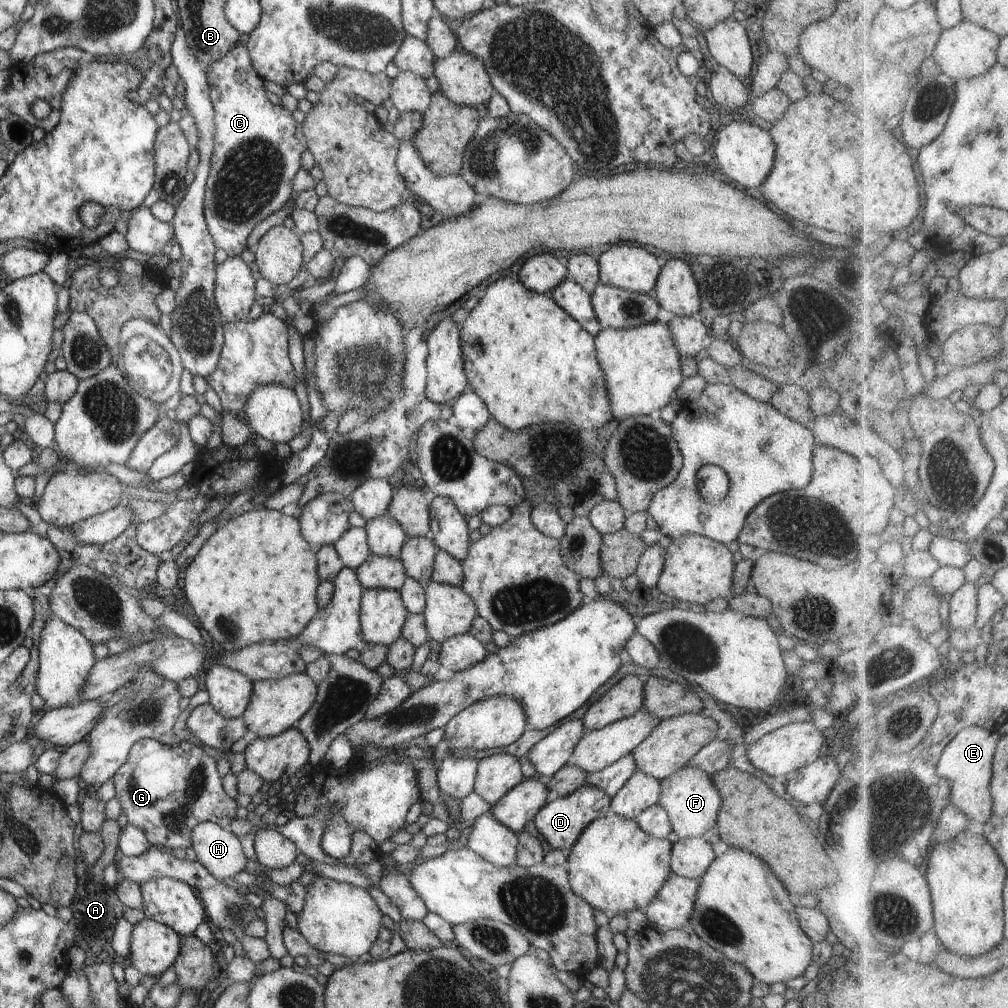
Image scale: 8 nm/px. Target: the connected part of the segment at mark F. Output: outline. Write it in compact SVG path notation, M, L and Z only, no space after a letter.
M692 765L679 768L667 779L661 780L661 793L657 804L666 811L672 831L678 834L680 840L692 837L705 838L714 824L717 824L717 814L722 804L722 797L711 776L704 772L704 769Z

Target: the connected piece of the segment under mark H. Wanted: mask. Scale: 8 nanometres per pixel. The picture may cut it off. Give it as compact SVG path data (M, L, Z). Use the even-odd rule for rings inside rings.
M206 821L197 824L191 834L191 847L212 876L234 882L234 876L246 872L249 859L240 845L240 838L219 824Z

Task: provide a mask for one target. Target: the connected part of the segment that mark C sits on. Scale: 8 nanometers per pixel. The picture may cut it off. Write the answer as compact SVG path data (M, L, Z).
M236 44L220 60L209 64L205 73L215 110L215 145L205 186L203 215L217 248L223 248L229 257L235 257L247 248L246 238L252 229L290 202L292 181L302 167L300 156L307 149L307 142L302 125L294 119L292 112L268 99L263 78L252 66L246 45Z

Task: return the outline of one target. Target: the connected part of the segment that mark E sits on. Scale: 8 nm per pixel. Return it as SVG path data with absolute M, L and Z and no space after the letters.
M971 726L964 729L946 747L939 766L943 777L953 782L953 803L961 808L976 824L988 824L995 815L995 796L992 783L995 779L995 758L1002 736L988 727Z

